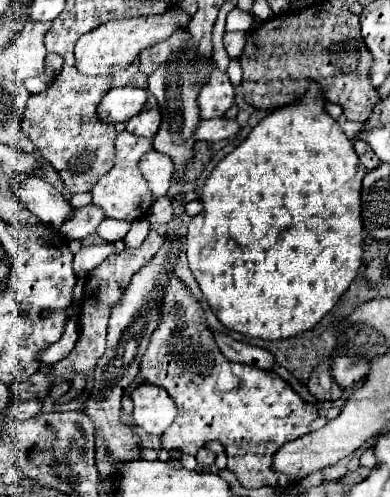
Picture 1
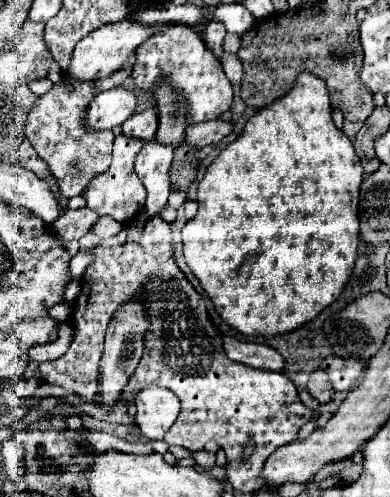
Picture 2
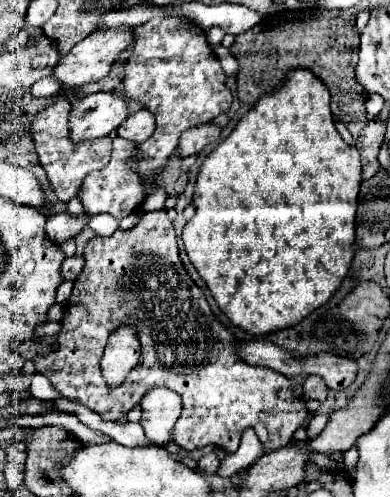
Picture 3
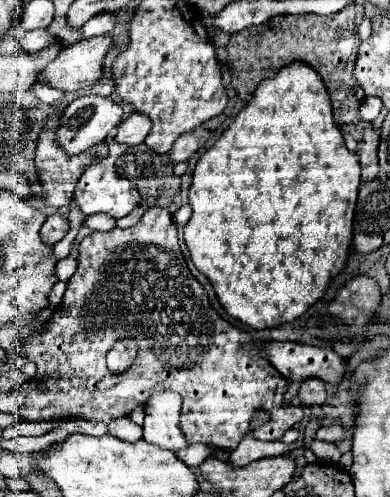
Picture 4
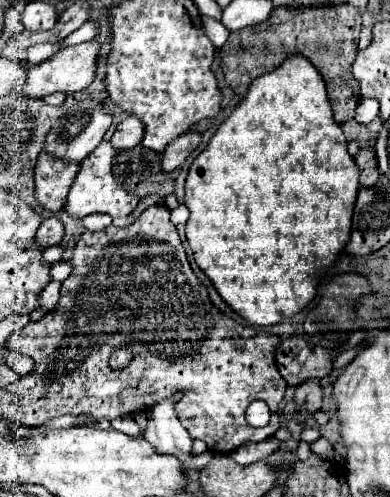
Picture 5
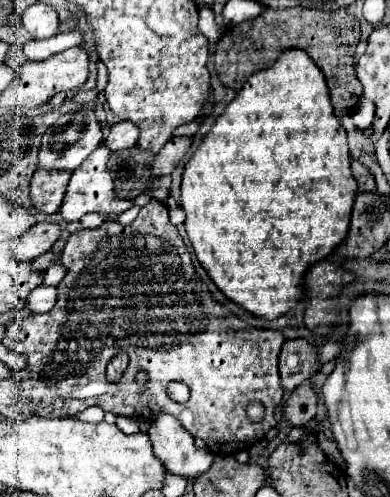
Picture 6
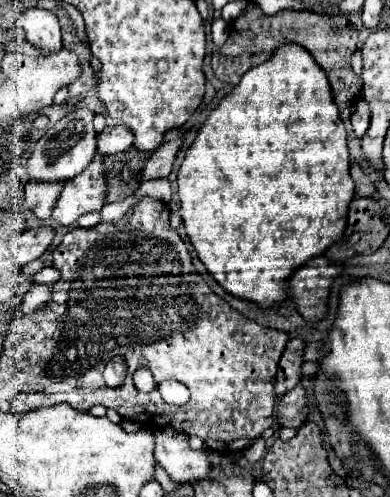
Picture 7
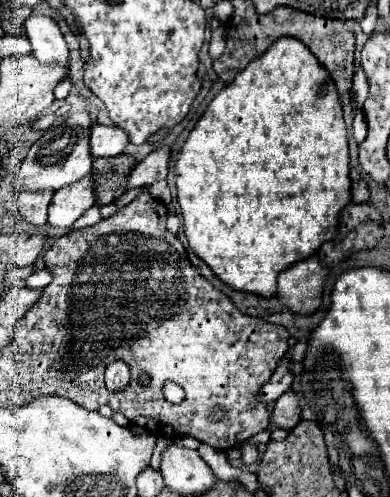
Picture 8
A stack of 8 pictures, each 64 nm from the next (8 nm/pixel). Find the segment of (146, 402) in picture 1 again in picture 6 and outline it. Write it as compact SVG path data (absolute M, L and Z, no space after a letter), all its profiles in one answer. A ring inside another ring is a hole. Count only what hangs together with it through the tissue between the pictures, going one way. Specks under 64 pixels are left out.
M160 412L158 420L150 422L148 436L154 446L154 454L176 476L196 478L206 472L214 460L210 450L198 450L194 446L194 438L172 414Z

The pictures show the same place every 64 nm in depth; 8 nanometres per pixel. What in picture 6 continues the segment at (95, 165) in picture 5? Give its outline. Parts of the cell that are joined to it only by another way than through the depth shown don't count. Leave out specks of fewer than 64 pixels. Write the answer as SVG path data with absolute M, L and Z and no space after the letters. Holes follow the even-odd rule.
M96 148L96 152L92 152L92 156L88 156L88 160L84 160L84 164L80 164L80 168L72 174L64 202L60 206L60 214L64 216L64 220L80 220L84 214L88 212L98 212L98 214L114 214L120 216L122 212L126 212L128 208L134 206L132 200L122 200L116 196L114 192L114 182L112 176L106 168L106 162L110 158L110 150L108 148Z

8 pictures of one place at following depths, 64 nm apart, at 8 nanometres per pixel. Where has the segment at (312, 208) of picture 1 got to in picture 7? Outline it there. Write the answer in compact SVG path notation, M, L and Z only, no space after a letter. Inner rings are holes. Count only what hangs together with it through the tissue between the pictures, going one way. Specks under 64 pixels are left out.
M284 44L268 62L252 68L250 72L242 76L240 84L218 104L218 108L210 112L210 118L200 128L194 144L186 150L186 158L178 172L180 202L182 202L180 214L186 226L186 234L192 246L196 248L198 258L204 262L206 270L228 294L240 300L254 302L262 308L272 308L290 296L286 280L290 280L290 276L298 268L302 268L308 260L324 254L328 246L332 246L338 238L342 238L346 228L346 218L348 218L348 204L354 198L354 180L348 168L350 168L350 158L346 148L346 128L338 116L338 108L332 100L332 88L328 84L324 70L312 60L310 52L306 52L304 48L296 44Z

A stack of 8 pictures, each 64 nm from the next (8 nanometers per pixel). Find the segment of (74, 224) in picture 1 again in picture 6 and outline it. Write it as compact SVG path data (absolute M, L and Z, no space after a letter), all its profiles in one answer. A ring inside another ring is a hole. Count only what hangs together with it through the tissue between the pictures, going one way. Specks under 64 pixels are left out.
M44 220L32 226L32 230L14 244L14 254L18 260L34 260L48 252L52 244L60 238L60 226L56 222Z

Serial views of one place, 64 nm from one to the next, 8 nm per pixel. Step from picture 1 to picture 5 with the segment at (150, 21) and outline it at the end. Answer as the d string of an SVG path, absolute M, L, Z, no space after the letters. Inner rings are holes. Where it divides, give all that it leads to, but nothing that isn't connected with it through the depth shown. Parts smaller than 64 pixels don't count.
M90 40L90 42L82 42L78 46L62 48L60 52L56 52L52 56L52 60L48 58L46 62L42 62L38 66L28 68L28 80L26 80L26 86L22 92L28 98L44 98L46 94L52 94L52 92L80 92L80 90L84 90L96 76L98 52L100 52L98 40Z

